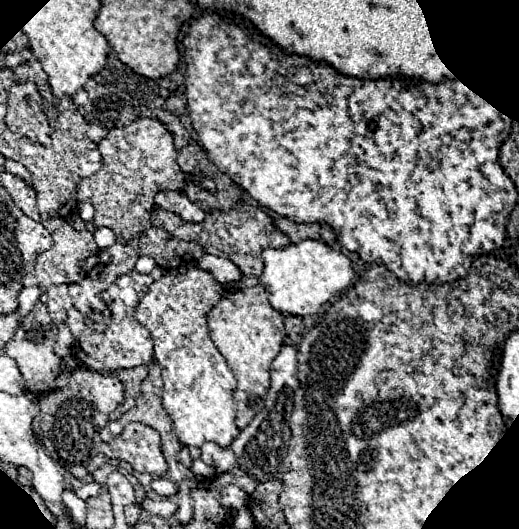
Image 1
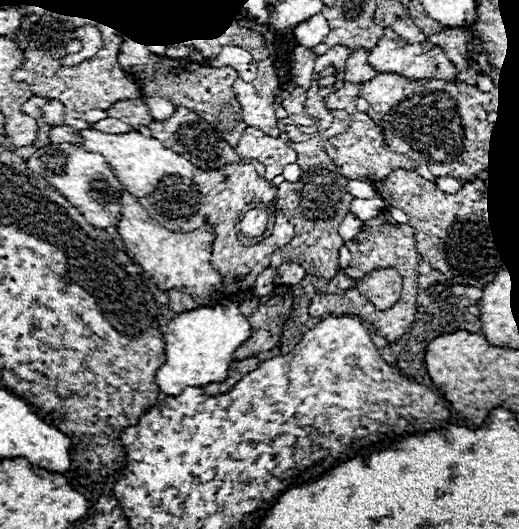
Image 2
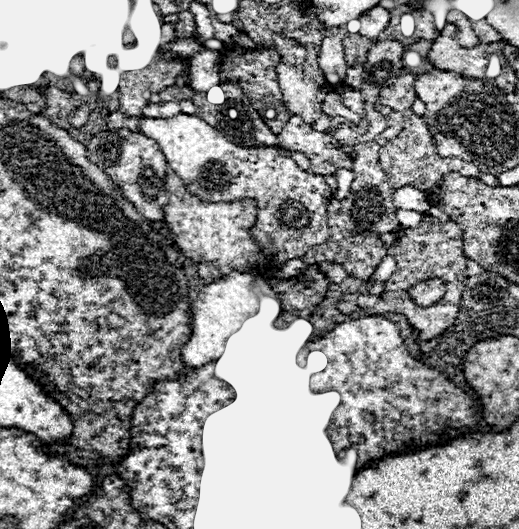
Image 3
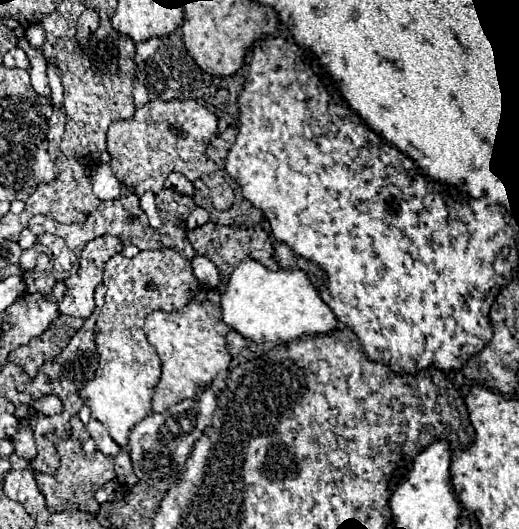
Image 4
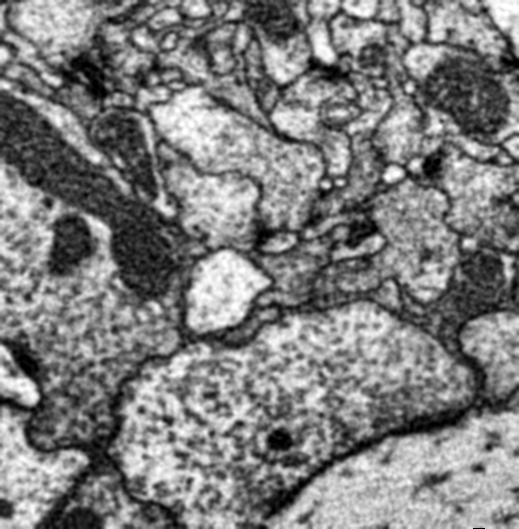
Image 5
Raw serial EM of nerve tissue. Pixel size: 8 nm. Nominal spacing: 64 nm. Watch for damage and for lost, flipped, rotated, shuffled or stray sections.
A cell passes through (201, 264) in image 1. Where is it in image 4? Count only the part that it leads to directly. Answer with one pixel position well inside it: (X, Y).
(204, 269)

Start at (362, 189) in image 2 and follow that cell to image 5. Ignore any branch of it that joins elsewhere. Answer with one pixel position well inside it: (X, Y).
(394, 174)

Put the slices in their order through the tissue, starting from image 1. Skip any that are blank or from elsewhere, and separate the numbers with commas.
1, 5, 4, 3, 2

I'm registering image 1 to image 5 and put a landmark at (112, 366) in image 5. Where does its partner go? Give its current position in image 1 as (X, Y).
(435, 298)

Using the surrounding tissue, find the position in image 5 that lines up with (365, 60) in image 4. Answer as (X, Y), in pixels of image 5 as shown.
(427, 465)

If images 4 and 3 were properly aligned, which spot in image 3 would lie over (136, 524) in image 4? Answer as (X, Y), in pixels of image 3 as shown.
(69, 109)

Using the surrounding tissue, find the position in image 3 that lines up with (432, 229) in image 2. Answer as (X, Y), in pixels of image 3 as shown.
(482, 228)

